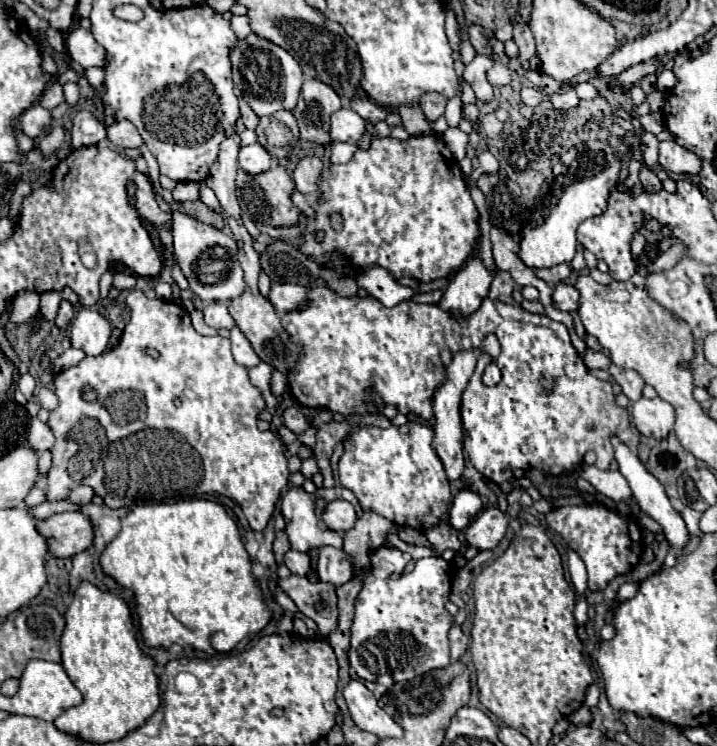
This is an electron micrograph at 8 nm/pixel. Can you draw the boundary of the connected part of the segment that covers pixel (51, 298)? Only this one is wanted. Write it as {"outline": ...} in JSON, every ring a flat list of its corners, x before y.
{"outline":[[49,291,49,293,43,293,41,295,41,315,45,319,55,319,57,317,57,307,59,307,59,301,61,301,61,295,55,293,55,291]]}

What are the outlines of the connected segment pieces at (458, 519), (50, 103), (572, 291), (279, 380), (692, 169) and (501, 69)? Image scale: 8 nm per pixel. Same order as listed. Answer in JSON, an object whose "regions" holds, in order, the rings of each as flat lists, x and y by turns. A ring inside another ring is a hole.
{"regions":[[[471,489,459,491,457,497,453,499,453,505,451,505,451,511,449,511,451,527,461,531,463,527,467,527,477,517,477,513,481,509,483,509,481,497,475,491,471,491]],[[51,83,47,89,45,89,45,93,43,93,43,97,41,97,41,105,43,107,47,107,47,109,55,109,57,105,61,105,65,99,63,99,63,85,61,83]],[[559,283,555,287,555,293,553,293,553,303,557,309,561,311,575,311,577,309,577,303,579,303,579,295,577,295,577,289,573,285,565,285,565,283]],[[273,371,273,373,271,373,271,393,273,393,275,397,279,397,279,395,283,395,283,393,287,391,287,387,289,387,287,375,283,375,283,373,279,373,279,371]],[[663,141,659,145,659,163,669,173,699,173,701,171,701,159,693,155,691,151,685,151,675,141]],[[499,59,499,61,495,61,495,65,487,71,487,79,489,79,489,83,493,85,493,87,497,87,497,85,507,85,507,83,511,83,513,81,513,71,507,67,507,63,503,61,503,59],[503,79,507,79,507,83,499,83,499,81,503,81],[497,83,497,85,495,85]]]}

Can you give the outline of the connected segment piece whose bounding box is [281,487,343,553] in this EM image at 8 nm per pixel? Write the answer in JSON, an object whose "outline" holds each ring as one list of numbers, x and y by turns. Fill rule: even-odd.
{"outline":[[289,487,283,495,281,511,293,549,307,553,311,547,343,547,343,537,339,533,321,529,319,517,315,515,315,501,303,487]]}

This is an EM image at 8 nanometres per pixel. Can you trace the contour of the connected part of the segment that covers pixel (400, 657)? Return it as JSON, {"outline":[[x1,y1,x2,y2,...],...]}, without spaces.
{"outline":[[381,547,373,553,373,569,367,573,355,605,349,649,349,663,365,681,377,681,381,665,387,679,383,683,391,685,437,669,435,665,451,663,447,633,453,625,453,615,445,609,451,593,449,563,443,557,431,555,415,561,411,575,403,575,409,561,411,555,395,547]]}

